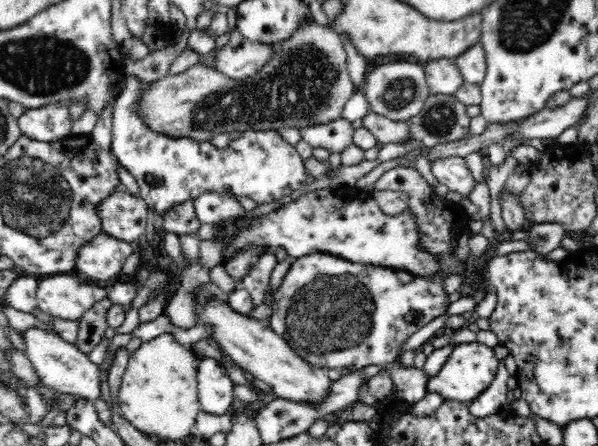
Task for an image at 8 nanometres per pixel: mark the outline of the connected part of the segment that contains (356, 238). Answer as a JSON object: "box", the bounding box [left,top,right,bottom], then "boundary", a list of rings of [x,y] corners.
{"box":[213,186,457,276],"boundary":[[[343,186],[340,188],[320,188],[316,190],[308,190],[304,194],[300,194],[299,197],[294,198],[294,200],[288,201],[287,203],[283,204],[279,208],[276,208],[275,210],[272,210],[271,212],[268,212],[268,214],[262,214],[261,216],[246,216],[245,218],[228,218],[225,220],[222,220],[219,224],[217,224],[217,228],[215,229],[215,232],[213,233],[213,241],[219,241],[221,245],[223,245],[223,248],[221,249],[221,263],[223,261],[230,261],[230,259],[234,259],[234,257],[238,257],[240,253],[246,253],[248,249],[265,249],[263,253],[275,253],[278,249],[284,249],[286,252],[286,255],[288,257],[292,257],[292,259],[298,259],[302,256],[311,254],[311,253],[318,253],[318,252],[326,252],[330,253],[332,255],[337,255],[343,258],[346,258],[347,260],[353,261],[353,262],[360,262],[363,264],[372,264],[373,266],[380,266],[380,267],[394,267],[394,268],[406,268],[406,270],[410,270],[412,274],[422,274],[422,276],[431,276],[435,271],[442,270],[442,274],[444,276],[448,276],[452,273],[457,272],[456,267],[456,258],[454,257],[454,252],[450,253],[450,255],[444,255],[442,259],[433,259],[429,253],[425,253],[423,249],[419,249],[417,247],[417,229],[415,229],[413,223],[413,213],[409,213],[409,209],[406,209],[406,211],[402,211],[400,215],[396,215],[396,217],[390,217],[389,215],[384,215],[376,205],[376,202],[373,200],[373,198],[370,196],[370,193],[362,192],[356,189],[356,187],[348,187]]]}

